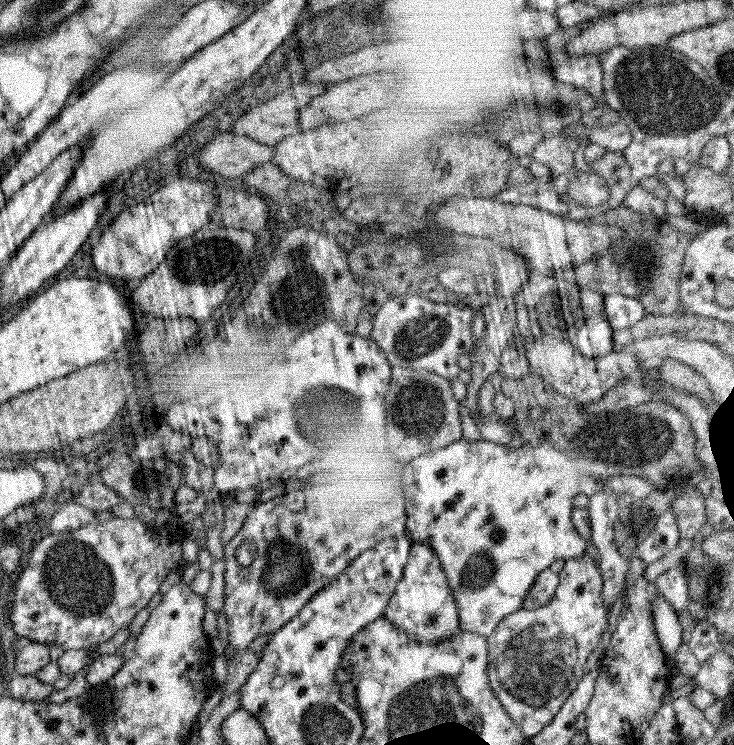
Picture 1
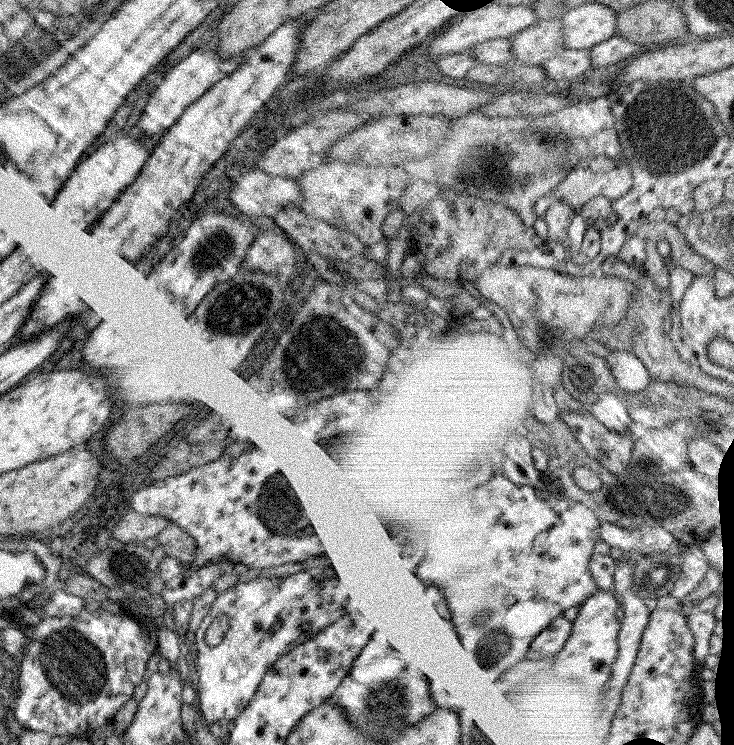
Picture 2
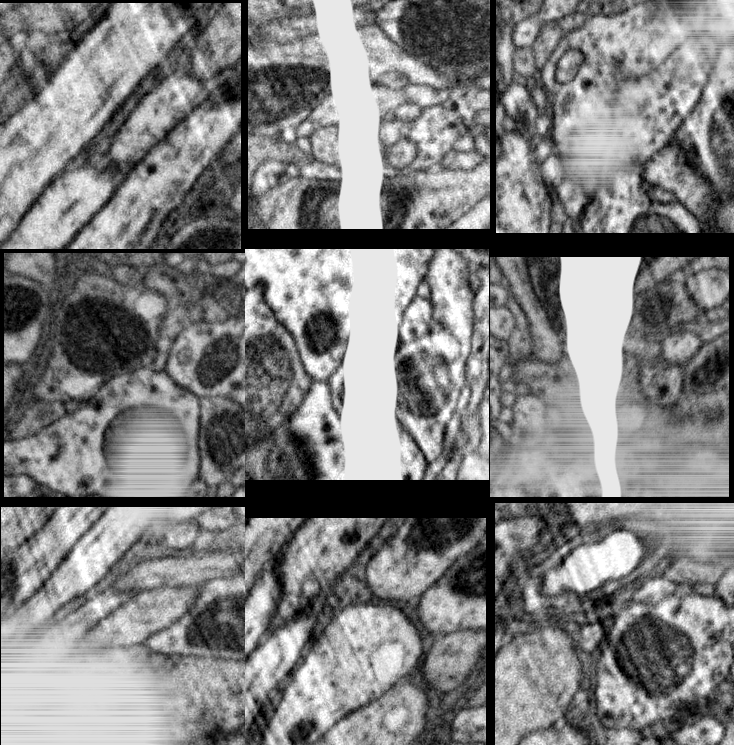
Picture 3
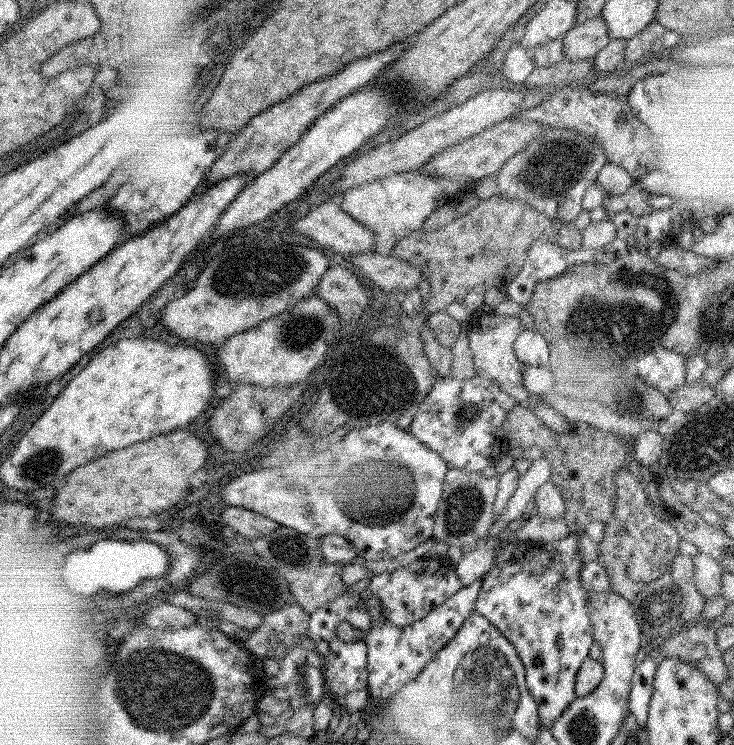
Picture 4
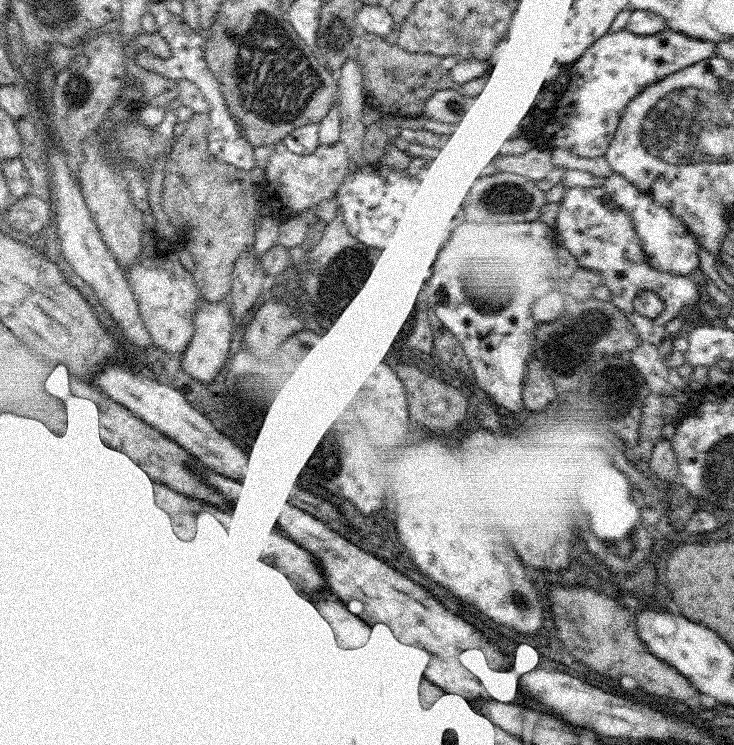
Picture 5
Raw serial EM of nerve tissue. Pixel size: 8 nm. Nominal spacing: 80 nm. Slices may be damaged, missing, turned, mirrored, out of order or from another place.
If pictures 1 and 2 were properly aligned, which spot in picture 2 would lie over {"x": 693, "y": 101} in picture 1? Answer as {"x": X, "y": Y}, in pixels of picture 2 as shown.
{"x": 699, "y": 141}

